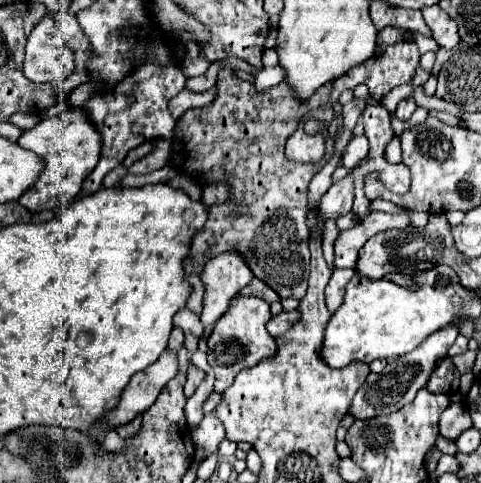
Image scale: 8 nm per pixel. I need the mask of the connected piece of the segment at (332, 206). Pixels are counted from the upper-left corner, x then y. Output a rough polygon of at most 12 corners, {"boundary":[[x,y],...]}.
{"boundary":[[354,171],[322,201],[324,219],[338,219],[354,203]]}

